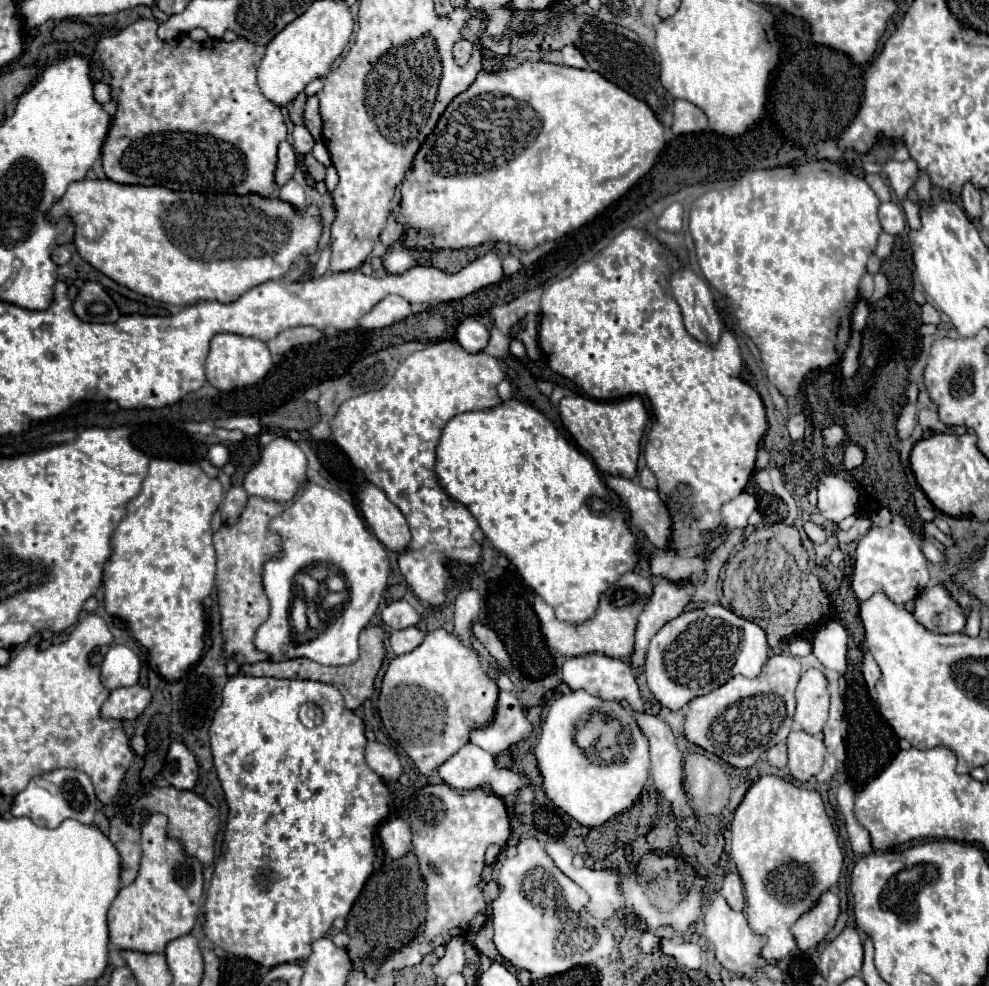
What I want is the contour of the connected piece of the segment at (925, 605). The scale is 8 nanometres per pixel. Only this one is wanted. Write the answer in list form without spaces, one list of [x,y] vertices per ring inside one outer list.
[[[933,586],[921,592],[921,596],[915,598],[913,616],[929,632],[957,634],[965,628],[963,610],[951,600],[943,586]]]

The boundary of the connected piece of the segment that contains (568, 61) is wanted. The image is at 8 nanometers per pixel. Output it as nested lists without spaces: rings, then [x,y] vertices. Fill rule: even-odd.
[[[565,46],[563,48],[563,64],[565,66],[571,66],[571,68],[587,68],[587,64],[585,64],[585,58],[581,56],[581,52],[577,50],[577,48],[573,48],[573,46]]]

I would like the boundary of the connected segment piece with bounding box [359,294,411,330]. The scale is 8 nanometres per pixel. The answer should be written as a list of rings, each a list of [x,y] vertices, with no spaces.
[[[389,294],[389,296],[385,296],[381,302],[377,302],[369,314],[365,314],[365,316],[359,320],[359,326],[361,326],[361,328],[367,328],[367,330],[385,328],[385,326],[391,326],[393,322],[403,320],[403,318],[409,316],[409,314],[411,314],[409,302],[403,300],[401,296]]]

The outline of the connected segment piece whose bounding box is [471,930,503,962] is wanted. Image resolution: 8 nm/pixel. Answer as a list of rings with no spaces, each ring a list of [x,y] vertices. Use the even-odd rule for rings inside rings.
[[[481,930],[479,934],[471,936],[471,940],[473,940],[473,944],[477,946],[477,950],[483,952],[483,954],[487,954],[493,962],[503,962],[501,954],[497,952],[497,948],[495,948],[495,944],[493,944],[493,930]]]

